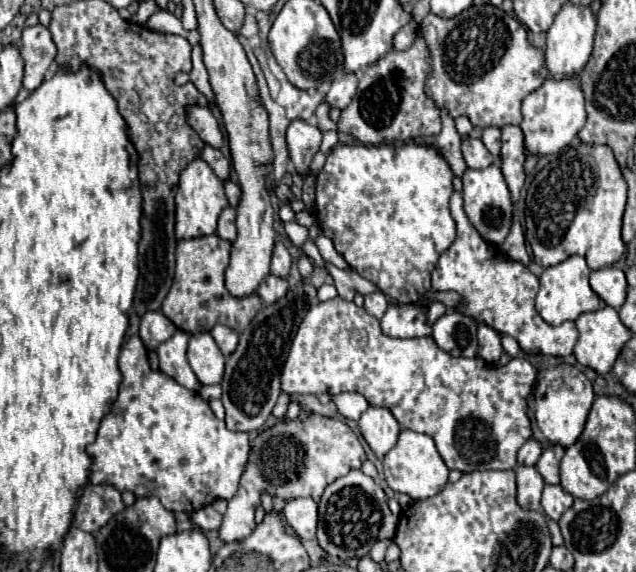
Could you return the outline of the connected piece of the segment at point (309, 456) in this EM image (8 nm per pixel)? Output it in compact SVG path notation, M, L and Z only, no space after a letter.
M308 415L306 419L296 419L296 421L278 421L274 427L262 431L254 445L252 445L252 453L250 453L250 461L246 465L246 471L242 475L240 481L240 489L238 493L228 501L228 509L222 517L222 525L218 529L220 539L224 543L232 543L232 541L240 541L244 537L248 537L254 531L254 509L256 503L260 503L260 493L268 491L270 487L284 487L284 501L290 499L298 499L298 497L320 497L326 489L326 485L330 485L332 481L336 481L338 477L346 475L350 469L360 469L362 467L362 445L358 441L358 437L352 433L352 429L348 425L344 425L338 419L328 419L322 415Z

